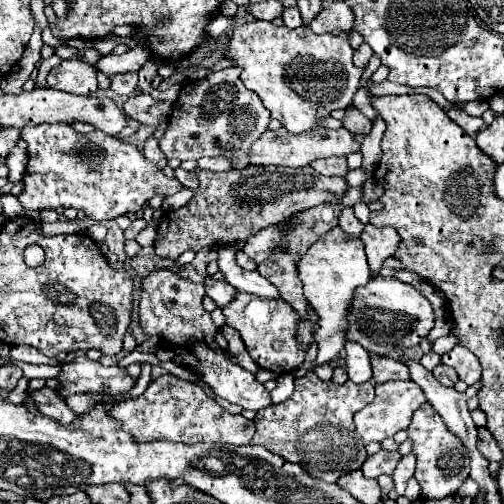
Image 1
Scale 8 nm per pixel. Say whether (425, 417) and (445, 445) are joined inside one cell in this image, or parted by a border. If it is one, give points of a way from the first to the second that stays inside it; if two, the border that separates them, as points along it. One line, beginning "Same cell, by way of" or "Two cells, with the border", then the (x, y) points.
Same cell, by way of (445, 442)

